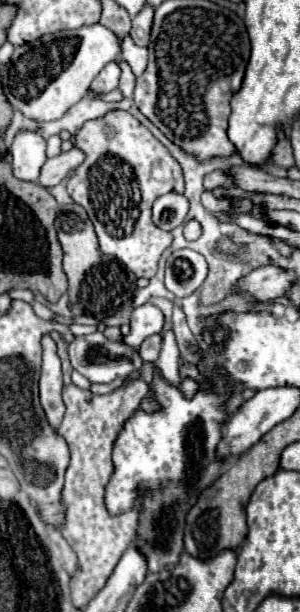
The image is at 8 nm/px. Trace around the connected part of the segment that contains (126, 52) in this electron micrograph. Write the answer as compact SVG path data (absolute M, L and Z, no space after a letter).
M124 36L122 54L116 60L116 64L120 64L120 62L126 62L132 68L132 72L136 76L140 76L144 72L144 68L146 68L146 62L148 62L148 50L142 48L142 46L136 46L130 36Z

